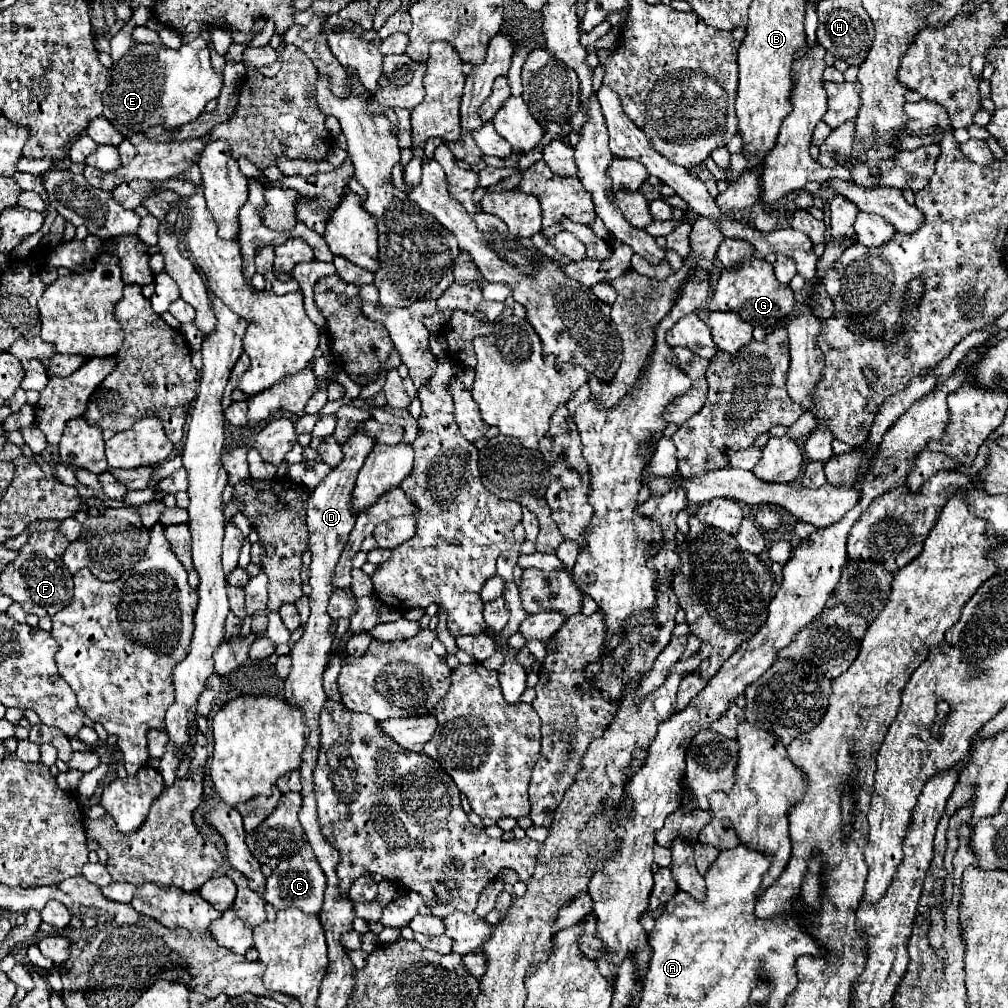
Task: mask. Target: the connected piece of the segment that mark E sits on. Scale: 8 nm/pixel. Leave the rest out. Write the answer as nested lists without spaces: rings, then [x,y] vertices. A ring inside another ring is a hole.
[[[197,37],[179,51],[137,43],[133,51],[125,53],[111,67],[109,87],[103,93],[103,115],[121,135],[145,131],[153,125],[177,129],[197,119],[205,111],[205,105],[219,97],[221,89],[223,75],[211,65],[211,49],[205,39]]]

